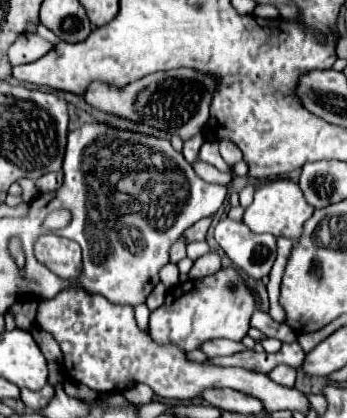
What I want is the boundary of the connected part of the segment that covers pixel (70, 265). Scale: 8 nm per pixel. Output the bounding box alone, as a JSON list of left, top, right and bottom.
[35,234,82,277]

